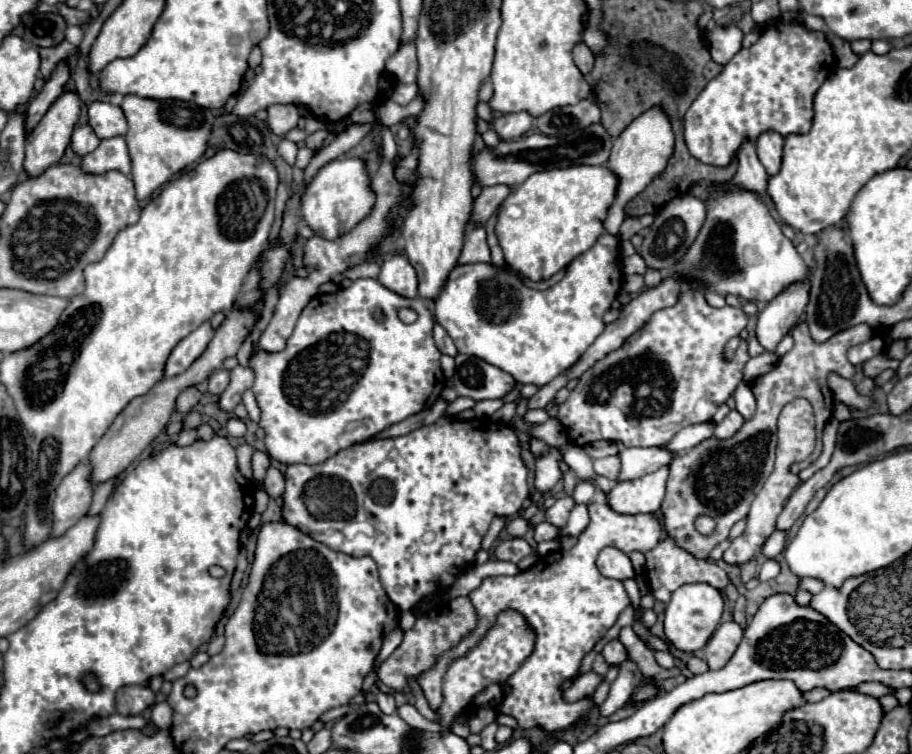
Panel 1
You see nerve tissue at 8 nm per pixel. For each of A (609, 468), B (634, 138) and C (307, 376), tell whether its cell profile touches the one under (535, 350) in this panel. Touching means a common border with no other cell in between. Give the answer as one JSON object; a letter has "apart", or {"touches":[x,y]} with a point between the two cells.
{"A":"apart","B":{"touches":[611,234]},"C":{"touches":[433,315]}}

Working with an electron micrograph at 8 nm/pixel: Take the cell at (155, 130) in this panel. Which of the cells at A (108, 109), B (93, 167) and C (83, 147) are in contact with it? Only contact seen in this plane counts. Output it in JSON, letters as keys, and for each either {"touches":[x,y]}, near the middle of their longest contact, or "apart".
{"A":{"touches":[123,112]},"B":{"touches":[128,153]},"C":"apart"}

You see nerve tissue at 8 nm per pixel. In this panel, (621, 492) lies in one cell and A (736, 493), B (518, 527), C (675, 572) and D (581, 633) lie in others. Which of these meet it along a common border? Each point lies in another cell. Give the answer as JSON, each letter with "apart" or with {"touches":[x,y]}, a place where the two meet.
{"A":{"touches":[665,487]},"B":"apart","C":"apart","D":{"touches":[624,513]}}

